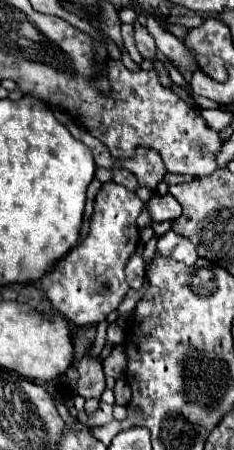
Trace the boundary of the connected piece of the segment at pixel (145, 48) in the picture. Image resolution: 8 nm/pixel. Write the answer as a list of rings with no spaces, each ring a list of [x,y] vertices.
[[[139,21],[133,23],[133,29],[135,29],[135,45],[137,45],[137,51],[141,53],[141,57],[143,59],[153,59],[155,51],[157,51],[153,37],[147,33],[147,29]]]

